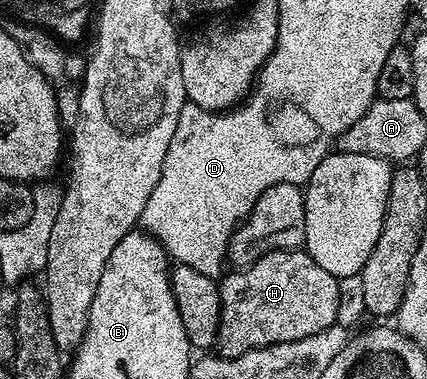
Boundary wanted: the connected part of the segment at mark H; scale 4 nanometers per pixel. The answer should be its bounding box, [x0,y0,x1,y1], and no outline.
[217,250,340,360]

